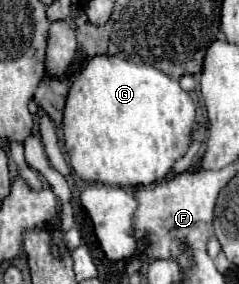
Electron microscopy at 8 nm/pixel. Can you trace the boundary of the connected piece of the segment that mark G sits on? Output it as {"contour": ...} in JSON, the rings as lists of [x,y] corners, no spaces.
{"contour":[[[113,55],[91,57],[79,79],[71,85],[63,113],[63,135],[71,167],[83,181],[117,187],[147,187],[165,179],[175,161],[187,153],[191,145],[195,115],[197,107],[191,95],[181,89],[177,79],[165,75],[163,71]]]}

